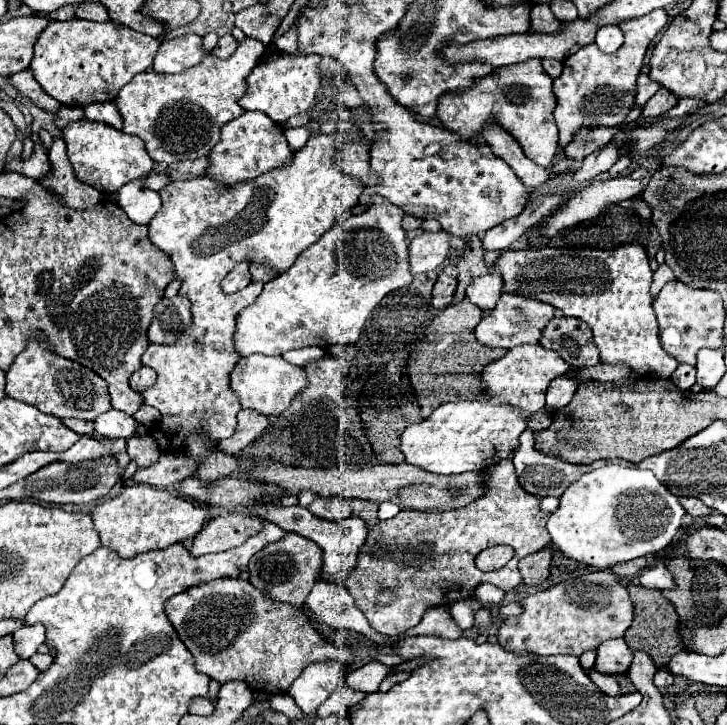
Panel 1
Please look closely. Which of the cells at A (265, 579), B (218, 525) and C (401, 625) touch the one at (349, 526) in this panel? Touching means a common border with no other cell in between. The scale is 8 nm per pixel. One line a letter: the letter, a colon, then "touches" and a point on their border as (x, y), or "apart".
A: touches (316, 544)
B: touches (252, 514)
C: touches (355, 565)

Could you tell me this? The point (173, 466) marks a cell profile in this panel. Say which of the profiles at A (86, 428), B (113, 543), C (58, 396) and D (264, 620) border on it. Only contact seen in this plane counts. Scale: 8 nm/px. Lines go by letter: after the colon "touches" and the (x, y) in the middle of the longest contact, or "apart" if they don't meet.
A: apart
B: touches (152, 486)
C: apart
D: apart

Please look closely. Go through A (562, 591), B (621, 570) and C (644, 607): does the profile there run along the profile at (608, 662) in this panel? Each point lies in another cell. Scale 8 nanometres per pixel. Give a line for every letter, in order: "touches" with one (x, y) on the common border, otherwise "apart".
A: touches (607, 640)
B: apart
C: touches (627, 643)

